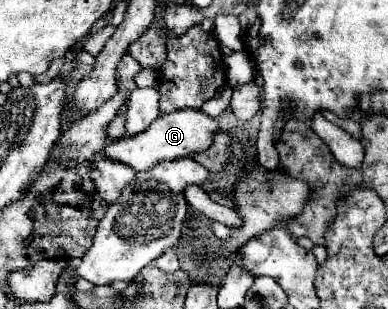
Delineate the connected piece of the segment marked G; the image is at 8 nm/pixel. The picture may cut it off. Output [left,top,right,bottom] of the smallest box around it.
[103,109,219,173]

